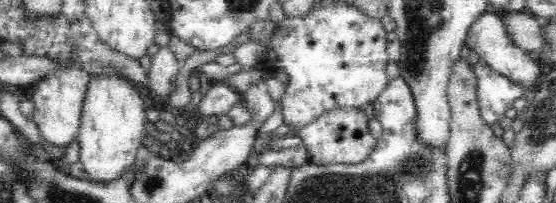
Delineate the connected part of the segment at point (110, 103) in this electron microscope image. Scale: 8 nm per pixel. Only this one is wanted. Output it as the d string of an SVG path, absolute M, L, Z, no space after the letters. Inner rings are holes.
M109 65L106 69L89 73L87 92L85 92L80 125L76 136L77 142L79 142L79 151L81 151L79 162L85 170L85 174L89 176L89 180L95 180L100 184L115 181L121 174L127 173L129 167L133 165L136 152L146 135L145 128L147 128L148 119L145 115L147 114L145 102L143 102L139 90L135 88L135 83L117 70L119 70L117 65Z

